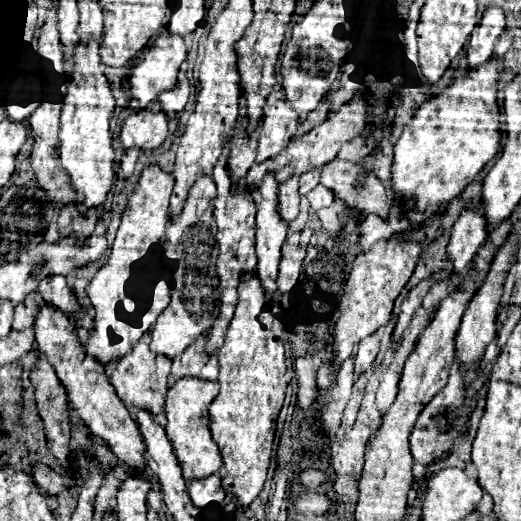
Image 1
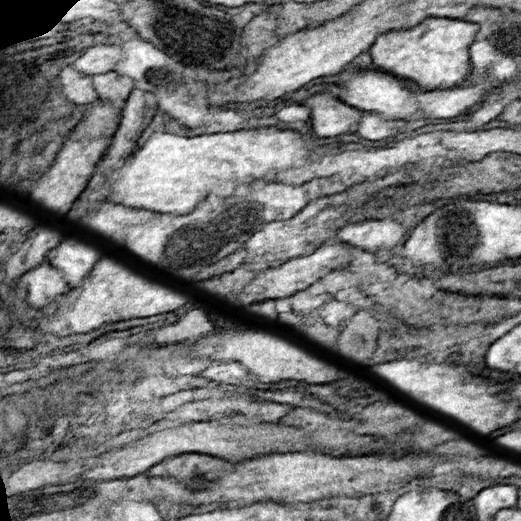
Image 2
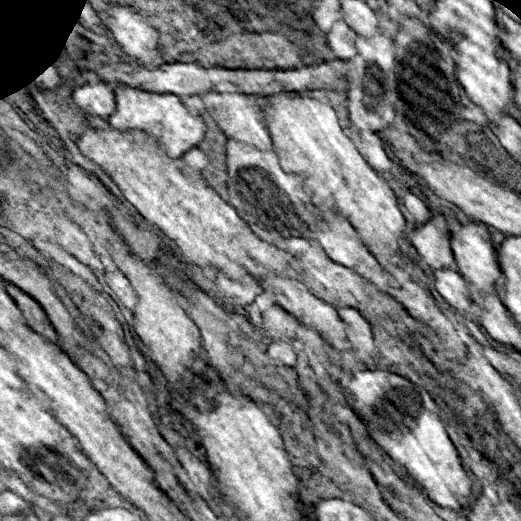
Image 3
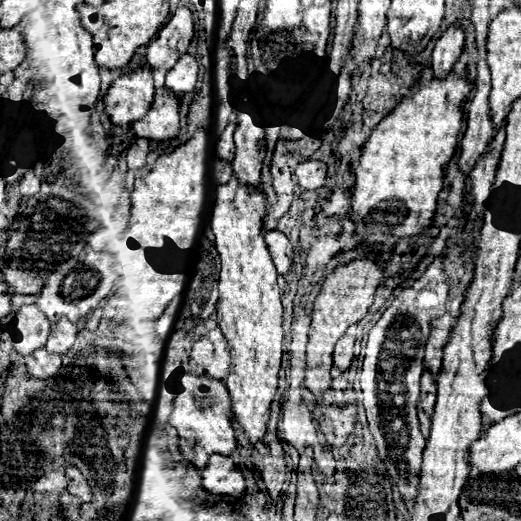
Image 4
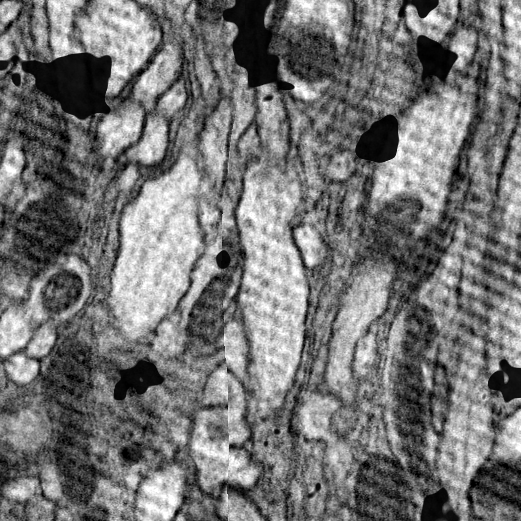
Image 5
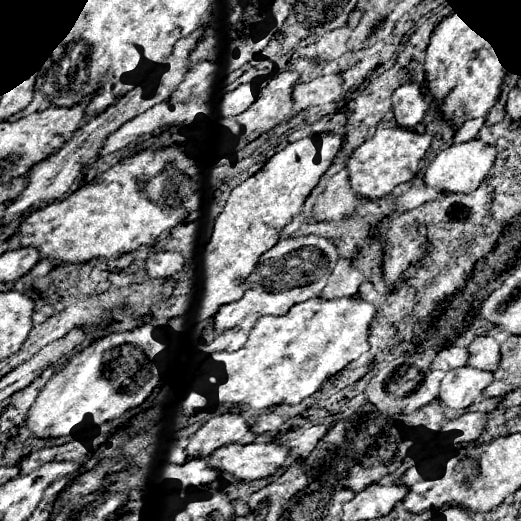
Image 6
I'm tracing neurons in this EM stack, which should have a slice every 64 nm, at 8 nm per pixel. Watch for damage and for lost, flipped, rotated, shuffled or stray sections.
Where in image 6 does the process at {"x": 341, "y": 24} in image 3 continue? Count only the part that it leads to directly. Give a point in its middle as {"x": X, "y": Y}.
{"x": 446, "y": 358}

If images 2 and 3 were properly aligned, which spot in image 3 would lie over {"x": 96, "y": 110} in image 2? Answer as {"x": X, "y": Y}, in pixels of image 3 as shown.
{"x": 317, "y": 39}

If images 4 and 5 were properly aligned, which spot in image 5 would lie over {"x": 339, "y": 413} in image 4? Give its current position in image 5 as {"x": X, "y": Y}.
{"x": 354, "y": 406}

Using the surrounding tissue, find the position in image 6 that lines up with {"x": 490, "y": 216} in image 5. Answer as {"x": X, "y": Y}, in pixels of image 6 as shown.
{"x": 91, "y": 129}

